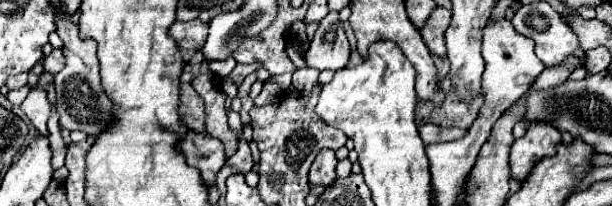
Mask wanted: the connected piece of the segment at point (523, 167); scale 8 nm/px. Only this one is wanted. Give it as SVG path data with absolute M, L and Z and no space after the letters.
M531 123L527 127L525 137L517 139L511 147L509 155L509 167L511 167L511 177L517 183L523 183L533 165L539 163L545 157L553 157L557 153L557 145L561 143L561 133L547 125L547 123Z

